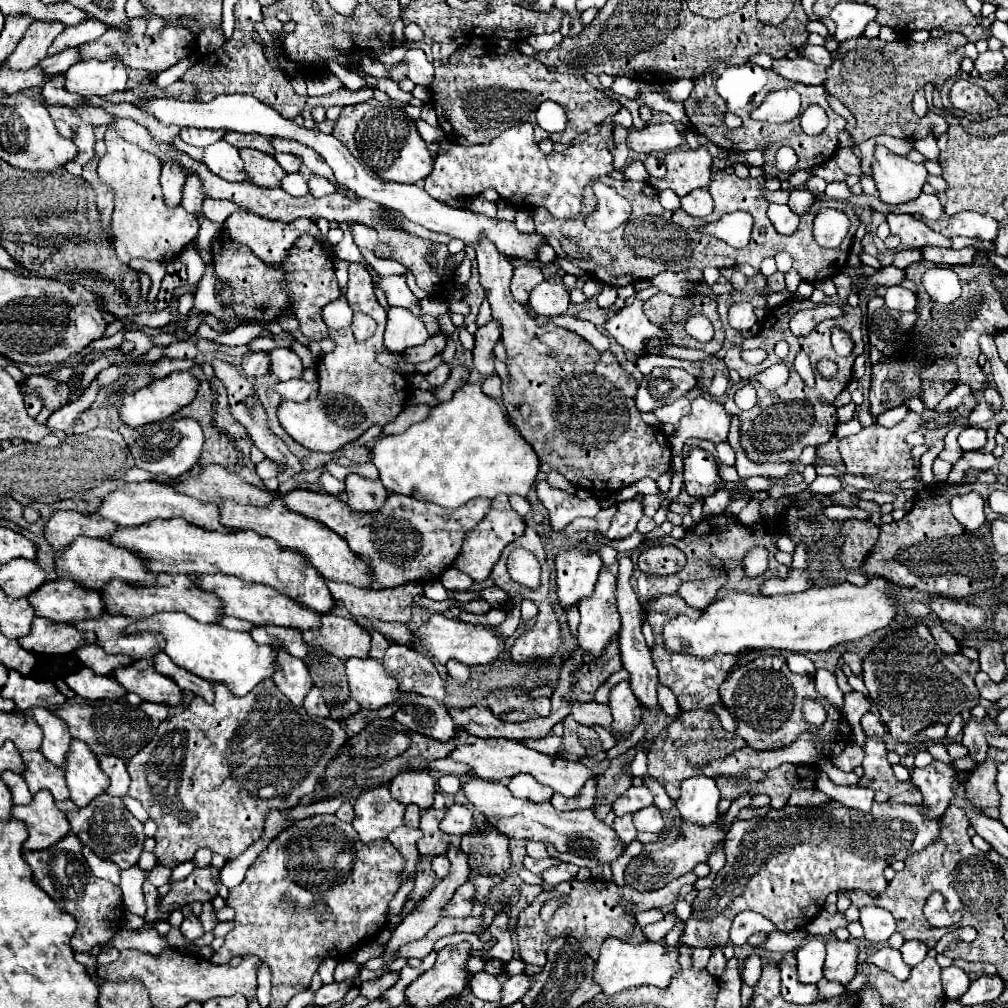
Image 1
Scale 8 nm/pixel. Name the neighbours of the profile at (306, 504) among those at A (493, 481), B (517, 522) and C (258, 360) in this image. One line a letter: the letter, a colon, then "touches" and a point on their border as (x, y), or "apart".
A: touches (439, 505)
B: touches (466, 534)
C: apart

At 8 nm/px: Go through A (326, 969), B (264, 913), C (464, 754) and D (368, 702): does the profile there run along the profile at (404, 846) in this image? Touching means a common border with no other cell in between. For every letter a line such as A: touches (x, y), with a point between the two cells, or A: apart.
A: apart
B: touches (401, 854)
C: apart
D: apart

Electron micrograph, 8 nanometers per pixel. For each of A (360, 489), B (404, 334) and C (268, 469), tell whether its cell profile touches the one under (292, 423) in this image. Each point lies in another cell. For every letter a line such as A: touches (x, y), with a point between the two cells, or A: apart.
A: apart
B: touches (383, 333)
C: apart

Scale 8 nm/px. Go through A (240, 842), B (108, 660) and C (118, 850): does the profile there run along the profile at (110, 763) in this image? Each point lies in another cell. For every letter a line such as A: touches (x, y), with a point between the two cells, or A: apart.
A: touches (129, 777)
B: apart
C: touches (113, 795)

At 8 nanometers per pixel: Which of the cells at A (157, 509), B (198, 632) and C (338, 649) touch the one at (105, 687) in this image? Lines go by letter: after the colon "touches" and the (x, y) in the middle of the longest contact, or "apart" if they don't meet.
A: apart
B: apart
C: apart

